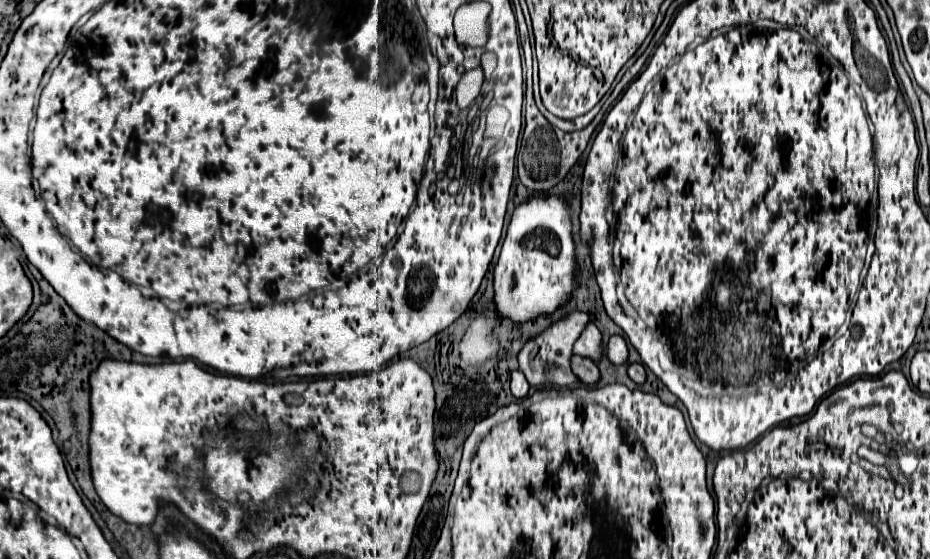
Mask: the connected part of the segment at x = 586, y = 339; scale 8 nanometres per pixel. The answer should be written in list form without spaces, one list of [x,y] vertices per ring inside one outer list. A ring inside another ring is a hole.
[[[590,321],[586,327],[584,327],[584,333],[580,333],[580,337],[576,339],[576,345],[574,345],[574,353],[576,355],[582,355],[582,357],[588,357],[592,361],[598,361],[600,355],[602,355],[602,349],[600,349],[600,331],[598,327]]]

